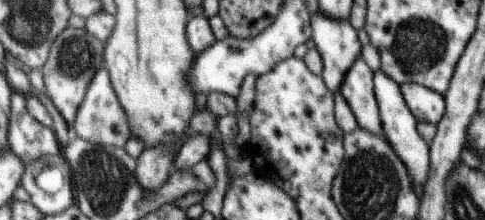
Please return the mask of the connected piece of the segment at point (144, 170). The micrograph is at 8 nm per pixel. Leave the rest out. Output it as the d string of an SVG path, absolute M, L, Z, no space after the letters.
M181 142L177 146L171 148L153 148L153 150L142 150L142 153L136 160L135 178L138 185L146 191L159 190L169 178L170 171L173 170L174 160L173 154L177 152L177 148L181 146Z

